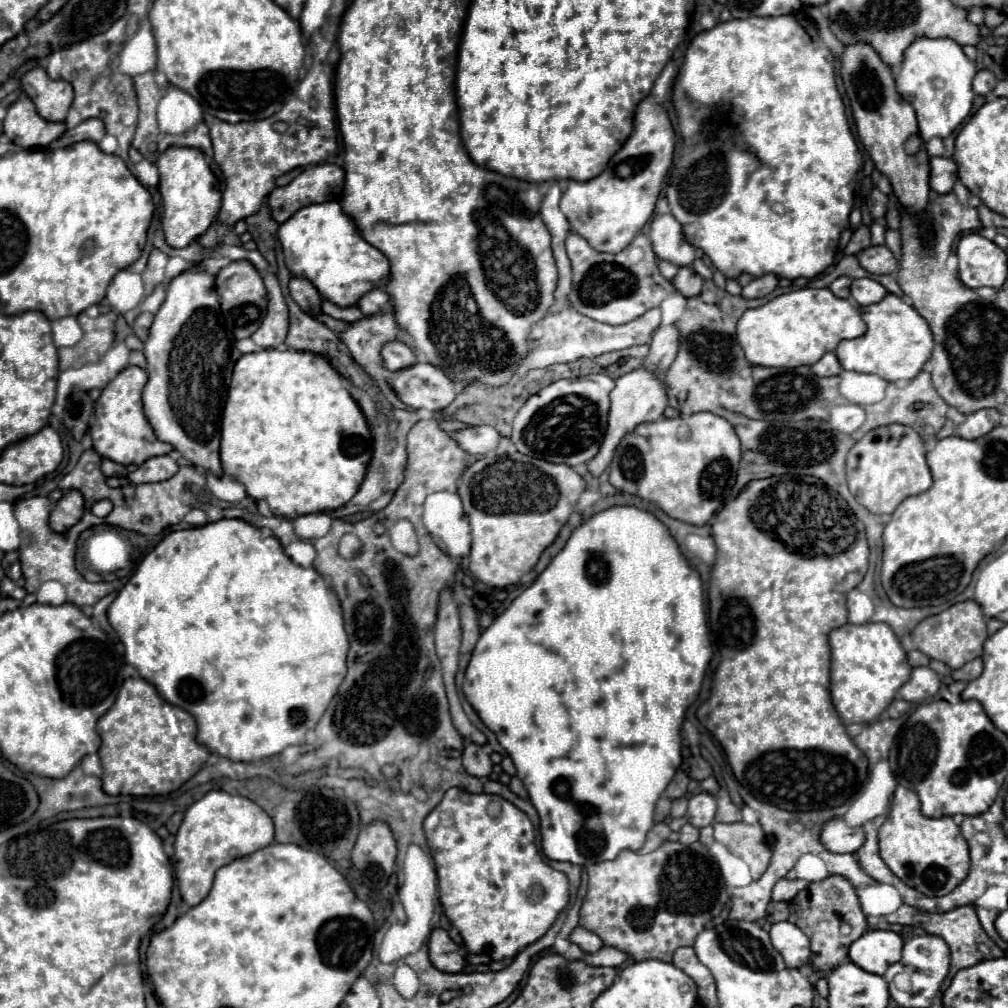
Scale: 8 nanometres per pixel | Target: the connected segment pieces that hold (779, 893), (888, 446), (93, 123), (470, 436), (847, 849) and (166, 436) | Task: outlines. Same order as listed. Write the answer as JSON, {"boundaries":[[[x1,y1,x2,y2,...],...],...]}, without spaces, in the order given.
{"boundaries":[[[780,879,772,891,772,899,774,901,790,901,796,897,798,891,802,891,808,885,808,881,788,881,788,879]],[[886,425,868,431,848,453,846,475,850,493,870,513,890,515,906,497,920,495,932,487,932,475,926,465,926,447,912,427]],[[86,119,82,121,78,127,74,129,68,129,60,139,60,147,68,147,72,143,78,143,78,141,92,141,92,143,98,143,100,139,104,137,104,123,100,119]],[[482,425,482,427,466,427,460,429,456,433,452,433,452,439,466,451,472,455,488,455,496,449,500,435,494,427]],[[832,817,820,829,822,845,832,853,856,853,866,839,862,827,850,827,844,817]],[[194,267,174,277,144,343,150,379,142,393,144,413,156,437,170,443,194,467,212,475,222,475,220,417,234,369,230,367,232,347,218,321,220,297,214,291,214,275]]]}

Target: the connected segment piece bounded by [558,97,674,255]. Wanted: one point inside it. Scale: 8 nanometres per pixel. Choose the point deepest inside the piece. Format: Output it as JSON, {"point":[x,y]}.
{"point":[610,210]}

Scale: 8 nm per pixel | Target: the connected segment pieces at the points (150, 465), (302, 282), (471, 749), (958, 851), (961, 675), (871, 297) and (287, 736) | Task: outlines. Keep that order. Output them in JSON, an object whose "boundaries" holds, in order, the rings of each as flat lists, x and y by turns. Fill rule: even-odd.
{"boundaries":[[[162,455,162,457,152,457,146,463,142,463,136,471,128,473,128,481,134,485,142,485,142,483,156,483,156,481,164,481,170,479,172,475,176,475,178,465,170,455]],[[292,277,290,279,290,295,306,313,310,313,310,315,320,313,322,297,306,277]],[[468,743,464,747,462,761,464,761,464,769,474,777,488,777,490,771,492,771,492,761,490,761,490,757,484,753,484,749,480,745]],[[902,785,896,787,890,815,880,827,880,857,898,879,930,897,948,895,964,881,970,867,966,839,952,817,924,817,918,795]],[[978,657,978,659,974,659,974,661,966,663,964,667,956,669,956,671,952,673,952,677,954,677,956,681,964,681,964,683,968,683,968,681,972,681,972,679,980,677,980,675,982,675,982,671,984,671,984,665,982,665,982,659]],[[864,277,864,279,854,279,850,285,850,293,852,297,864,307,864,305,872,305,878,303,888,291,874,279]],[[220,519,204,527,192,527,184,531,168,533,136,567,136,573,122,587,114,603,108,607,108,621,118,633,120,641,126,647,126,661,138,669,138,673,152,683,158,693,168,703,178,703,180,709,194,715,198,725,196,741,216,751,218,755,230,761,256,761,272,755,280,755,286,747,302,745,306,731,314,729,322,719,336,687,344,681,346,655,348,655,348,637,344,631,344,617,340,599,326,583,326,579,314,567,300,567,288,559,280,541,270,535,262,537,262,531,244,519]]]}

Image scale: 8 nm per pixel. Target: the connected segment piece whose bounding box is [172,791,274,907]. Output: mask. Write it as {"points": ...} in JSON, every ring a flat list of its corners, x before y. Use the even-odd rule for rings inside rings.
{"points":[[210,791,200,801,192,803,182,819,174,841,174,871,178,889,188,907,196,907,208,897,214,873,238,857,250,855,274,843,274,823,270,815,254,801,230,795,224,791]]}

